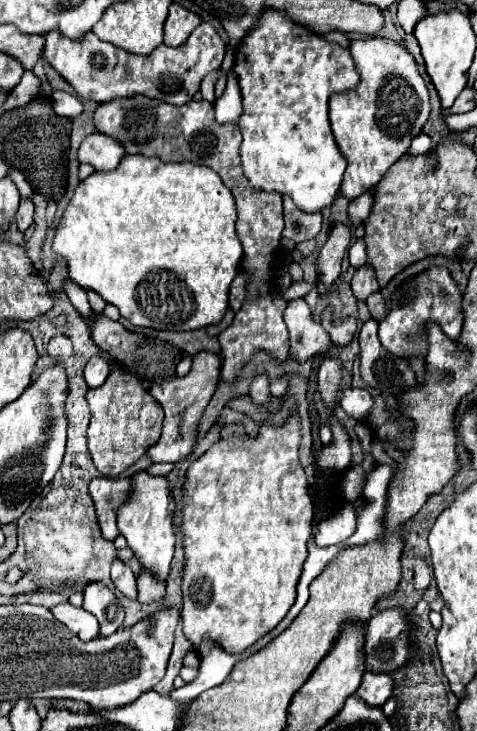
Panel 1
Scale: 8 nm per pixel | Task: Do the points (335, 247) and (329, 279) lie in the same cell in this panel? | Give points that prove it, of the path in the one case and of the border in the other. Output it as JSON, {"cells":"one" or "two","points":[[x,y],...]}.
{"cells":"one","points":[[330,263]]}

